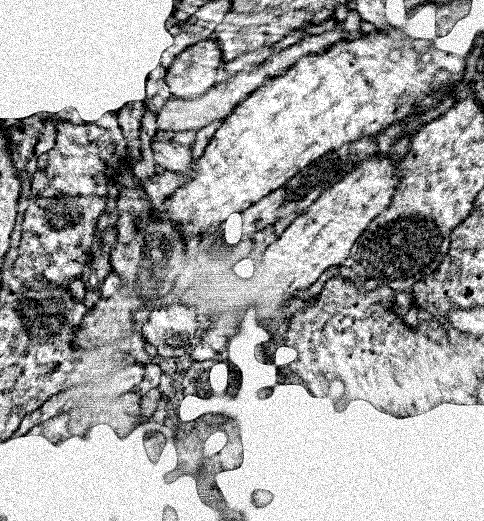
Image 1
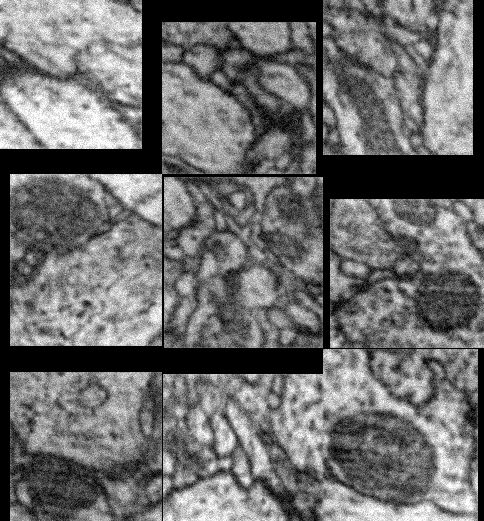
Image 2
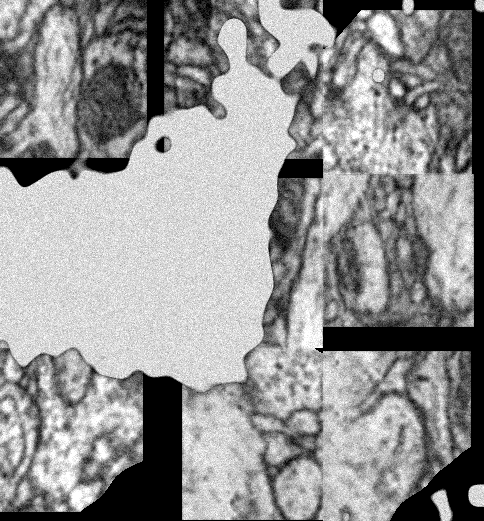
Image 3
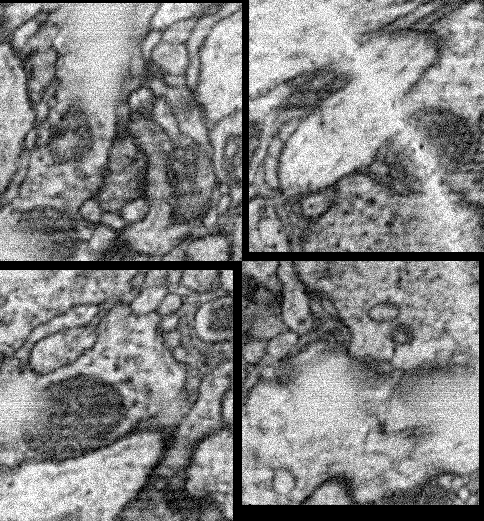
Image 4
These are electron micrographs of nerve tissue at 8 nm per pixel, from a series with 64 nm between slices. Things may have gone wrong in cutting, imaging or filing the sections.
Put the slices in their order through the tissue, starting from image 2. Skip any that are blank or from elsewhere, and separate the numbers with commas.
2, 4, 1, 3

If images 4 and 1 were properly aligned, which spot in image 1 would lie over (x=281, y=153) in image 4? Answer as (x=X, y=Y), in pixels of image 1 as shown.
(x=269, y=248)

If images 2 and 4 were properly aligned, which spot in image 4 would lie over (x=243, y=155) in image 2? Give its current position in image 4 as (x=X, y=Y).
(x=219, y=74)

